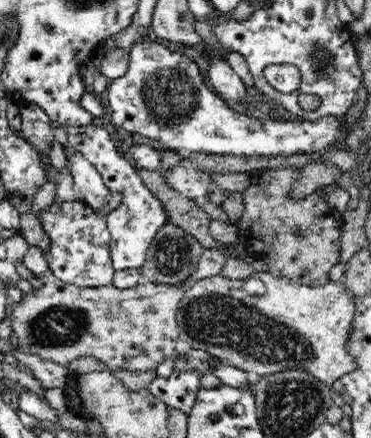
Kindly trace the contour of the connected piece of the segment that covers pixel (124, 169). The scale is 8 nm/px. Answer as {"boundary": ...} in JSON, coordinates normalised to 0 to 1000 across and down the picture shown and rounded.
{"boundary":[[[243,281],[232,288],[175,288],[183,331],[213,342],[275,400],[278,416],[291,434],[329,445],[323,468],[299,479],[286,495],[286,516],[296,527],[296,584],[310,616],[345,612],[375,614],[391,600],[402,557],[423,539],[423,530],[458,511],[453,482],[442,463],[394,429],[380,402],[367,393],[364,377],[342,354],[313,340],[294,292],[267,290]]]}

